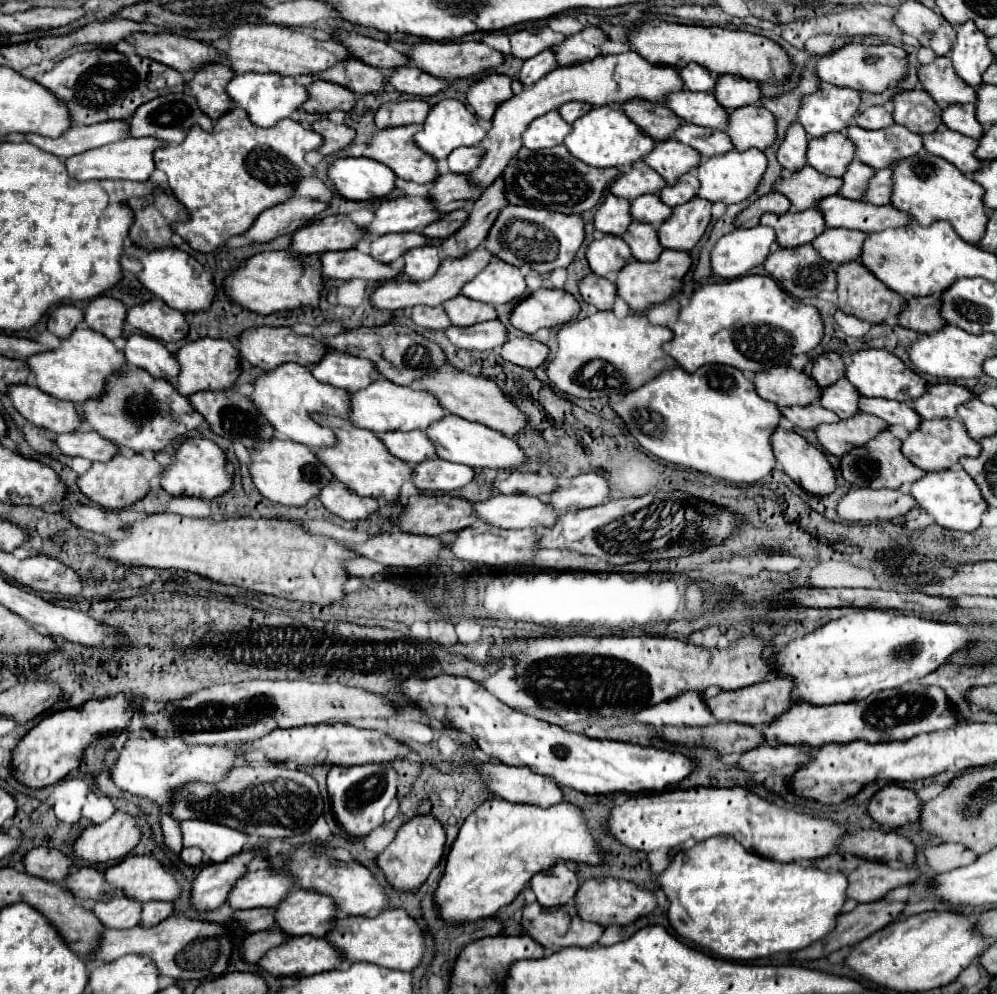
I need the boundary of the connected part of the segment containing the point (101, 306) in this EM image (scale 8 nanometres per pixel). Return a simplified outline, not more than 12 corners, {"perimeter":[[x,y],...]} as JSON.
{"perimeter":[[95,297],[85,309],[93,331],[115,339],[125,319],[123,303]]}

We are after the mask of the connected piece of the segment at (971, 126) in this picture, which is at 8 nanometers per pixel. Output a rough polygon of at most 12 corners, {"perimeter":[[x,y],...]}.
{"perimeter":[[973,103],[949,105],[941,119],[945,127],[977,139],[981,125]]}

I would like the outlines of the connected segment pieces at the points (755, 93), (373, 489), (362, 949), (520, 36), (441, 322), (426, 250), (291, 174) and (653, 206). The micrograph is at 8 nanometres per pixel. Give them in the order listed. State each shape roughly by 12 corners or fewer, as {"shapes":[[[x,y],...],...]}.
{"shapes":[[[719,75],[713,95],[729,111],[761,97],[755,81]],[[311,417],[335,433],[315,455],[351,491],[399,499],[411,467],[371,431]],[[403,909],[345,917],[329,939],[349,961],[399,971],[427,949]],[[547,25],[527,27],[509,35],[511,55],[529,59],[565,35]],[[417,305],[411,319],[423,329],[451,325],[441,307]],[[423,245],[405,251],[403,273],[429,279],[439,267],[439,249]],[[239,107],[211,133],[155,151],[195,251],[247,231],[313,175],[321,135],[253,127]],[[655,195],[631,201],[631,217],[641,223],[661,223],[669,217]]]}

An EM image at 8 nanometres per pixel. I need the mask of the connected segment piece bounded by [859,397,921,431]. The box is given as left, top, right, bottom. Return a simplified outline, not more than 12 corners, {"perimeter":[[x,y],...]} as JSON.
{"perimeter":[[859,399],[859,411],[915,431],[921,417],[909,403]]}

